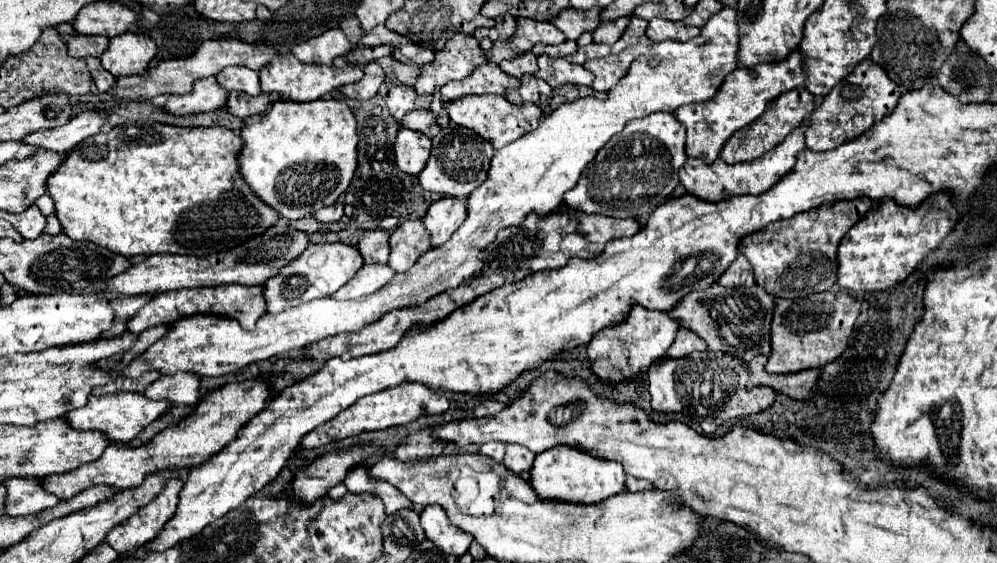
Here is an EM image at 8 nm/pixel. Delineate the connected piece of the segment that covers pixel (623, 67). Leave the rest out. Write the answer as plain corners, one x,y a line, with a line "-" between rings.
631,46
619,54
609,54
607,58
595,58
587,60
585,68
595,74
593,90
597,92
609,92
627,72
633,60
637,60
643,54
645,46

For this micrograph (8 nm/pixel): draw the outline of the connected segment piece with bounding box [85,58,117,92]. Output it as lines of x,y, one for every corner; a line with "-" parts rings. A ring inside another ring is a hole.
85,58
85,62
87,62
87,70
89,70
89,74
91,74
91,78
93,78
93,82
95,82
99,92
107,92
107,90
111,90
115,86
115,82
117,82
115,76
109,74
101,66
99,58

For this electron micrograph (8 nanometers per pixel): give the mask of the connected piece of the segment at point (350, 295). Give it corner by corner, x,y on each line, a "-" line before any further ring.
363,266
363,270
359,270
359,274
355,274
355,278
351,278
351,282
339,288
331,298
333,300
355,300
355,298
373,294
379,288
383,288
387,282
391,282
393,276
395,272
391,272
389,266

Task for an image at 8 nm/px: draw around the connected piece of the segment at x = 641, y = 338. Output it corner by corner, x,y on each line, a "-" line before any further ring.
635,306
627,322
595,334
593,340
587,344
587,360
591,372
607,386
621,386
647,372
653,362
665,360
677,330
679,330
679,322
673,320
667,312
643,310
641,306

